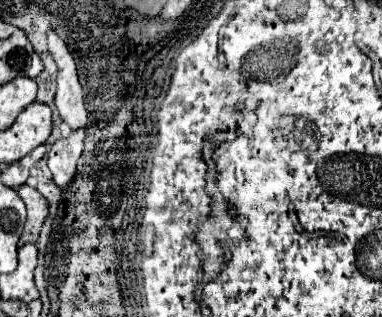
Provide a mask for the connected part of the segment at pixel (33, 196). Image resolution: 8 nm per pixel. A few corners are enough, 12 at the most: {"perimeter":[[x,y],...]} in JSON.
{"perimeter":[[26,184],[18,188],[28,208],[20,242],[36,242],[48,216],[46,200]]}

